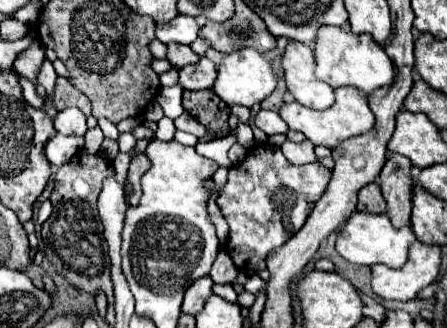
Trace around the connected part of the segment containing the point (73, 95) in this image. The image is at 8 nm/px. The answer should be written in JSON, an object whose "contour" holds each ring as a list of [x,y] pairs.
{"contour":[[[65,78],[56,79],[55,94],[53,94],[53,102],[57,110],[69,108],[69,106],[77,106],[85,116],[91,114],[91,102]]]}

